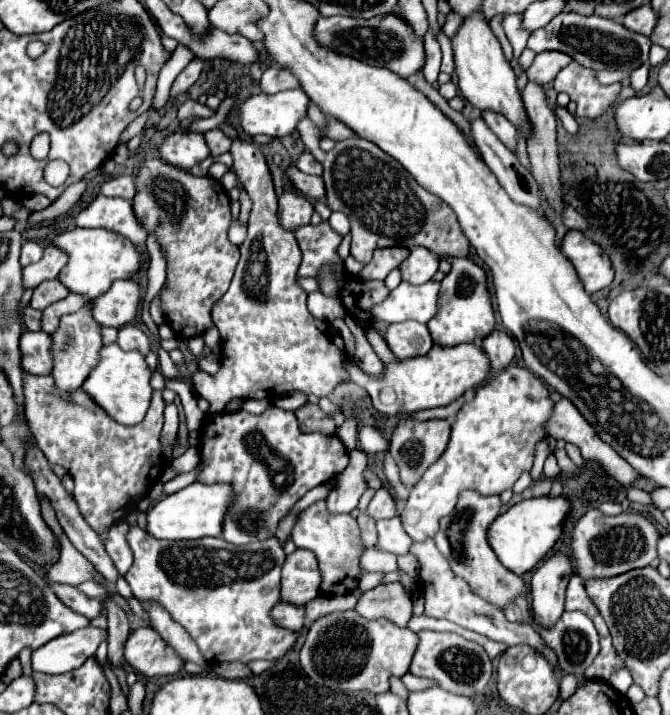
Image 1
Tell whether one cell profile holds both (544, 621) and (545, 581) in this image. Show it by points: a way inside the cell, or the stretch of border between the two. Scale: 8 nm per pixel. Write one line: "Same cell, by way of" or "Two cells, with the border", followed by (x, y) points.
Same cell, by way of (547, 593)

